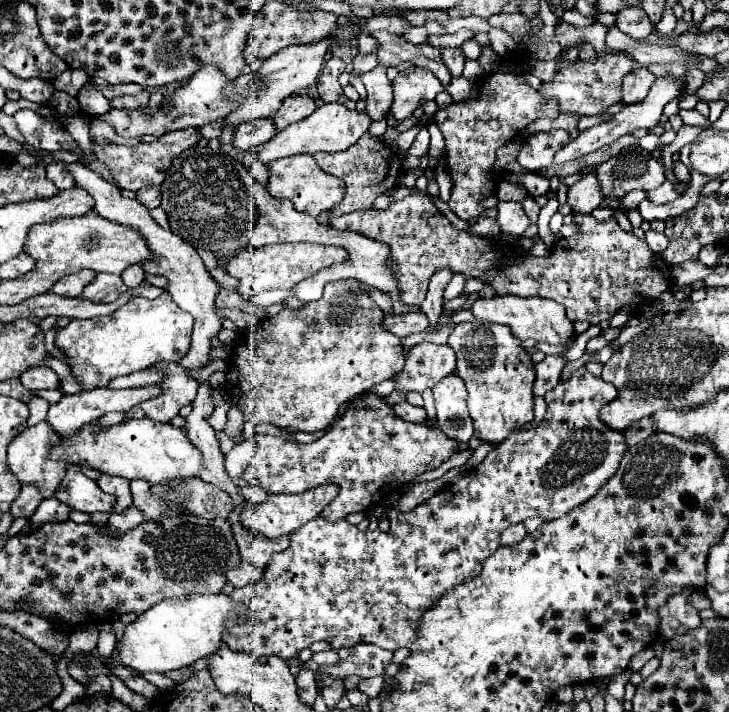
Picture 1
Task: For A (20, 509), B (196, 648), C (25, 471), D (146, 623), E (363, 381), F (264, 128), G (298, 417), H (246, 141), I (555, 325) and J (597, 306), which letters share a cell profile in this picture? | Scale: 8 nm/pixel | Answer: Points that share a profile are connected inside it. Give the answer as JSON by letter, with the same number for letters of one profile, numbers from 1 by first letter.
{"A":1,"B":2,"C":3,"D":2,"E":4,"F":5,"G":4,"H":5,"I":6,"J":7}

